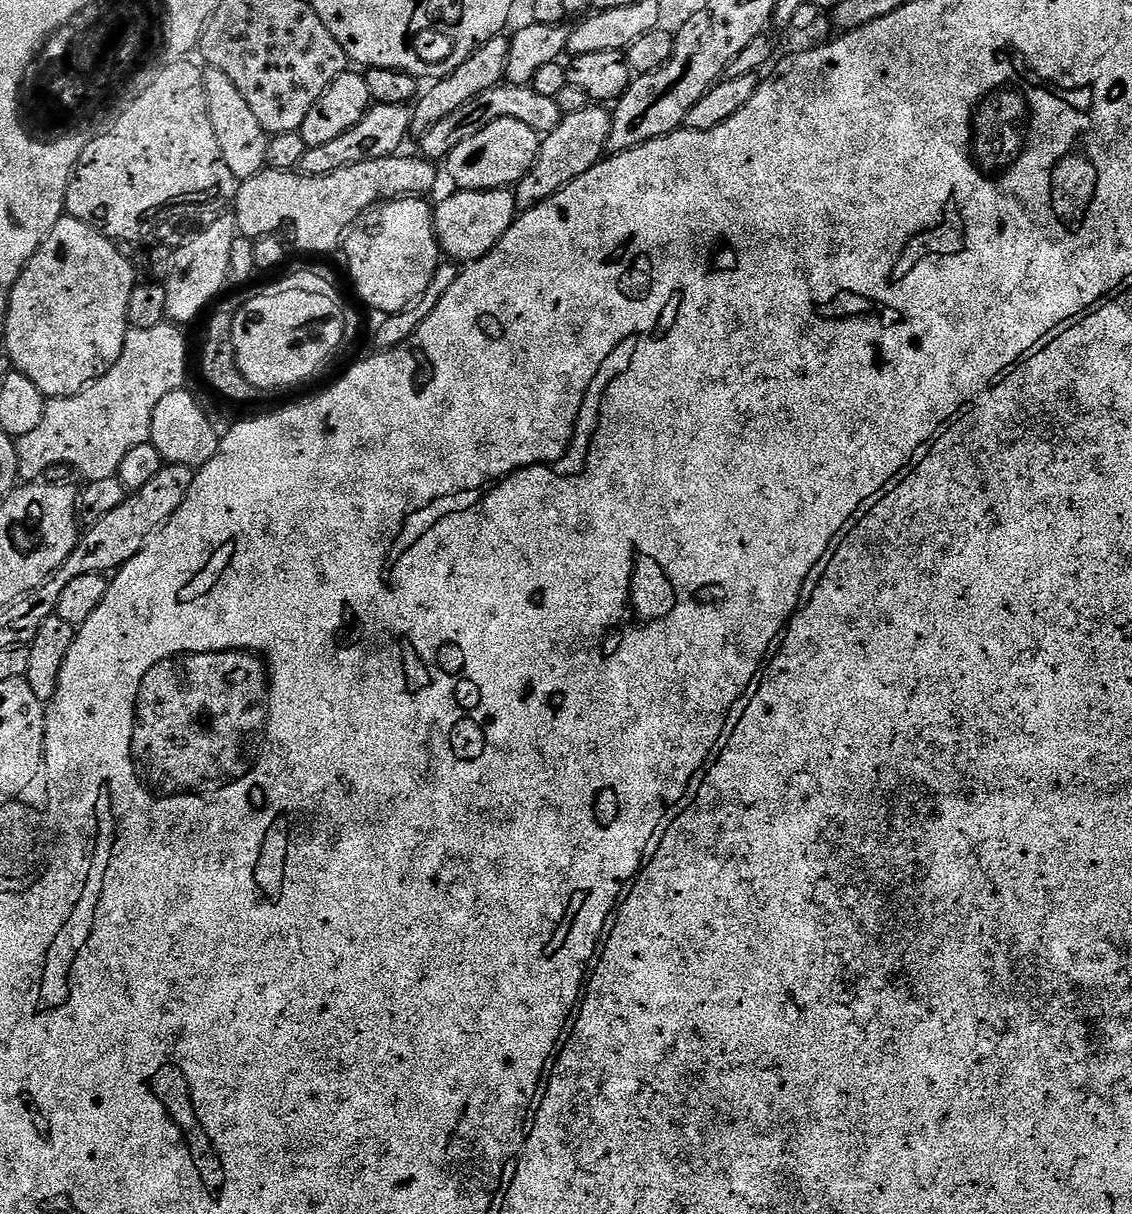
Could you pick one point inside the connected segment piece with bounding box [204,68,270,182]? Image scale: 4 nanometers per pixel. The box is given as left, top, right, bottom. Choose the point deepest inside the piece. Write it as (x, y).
(243, 140)

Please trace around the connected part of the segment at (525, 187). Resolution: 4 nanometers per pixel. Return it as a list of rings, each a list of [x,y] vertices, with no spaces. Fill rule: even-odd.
[[[589,106],[577,112],[568,112],[561,119],[560,125],[541,139],[535,166],[515,185],[517,209],[527,210],[538,206],[574,182],[574,178],[586,174],[586,170],[594,167],[605,155],[611,129],[612,114],[607,107]]]

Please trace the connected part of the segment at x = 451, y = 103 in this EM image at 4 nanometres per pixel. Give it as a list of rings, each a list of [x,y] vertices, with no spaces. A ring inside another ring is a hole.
[[[501,34],[487,40],[469,60],[462,62],[462,66],[458,66],[447,76],[439,77],[433,83],[436,85],[425,96],[423,93],[415,101],[412,108],[412,132],[422,134],[426,130],[430,130],[430,126],[438,126],[438,122],[442,122],[442,118],[450,118],[450,114],[454,114],[454,110],[458,110],[458,106],[466,106],[466,102],[470,102],[470,98],[482,94],[482,90],[490,90],[495,84],[501,83],[508,71],[509,54],[509,37]]]

